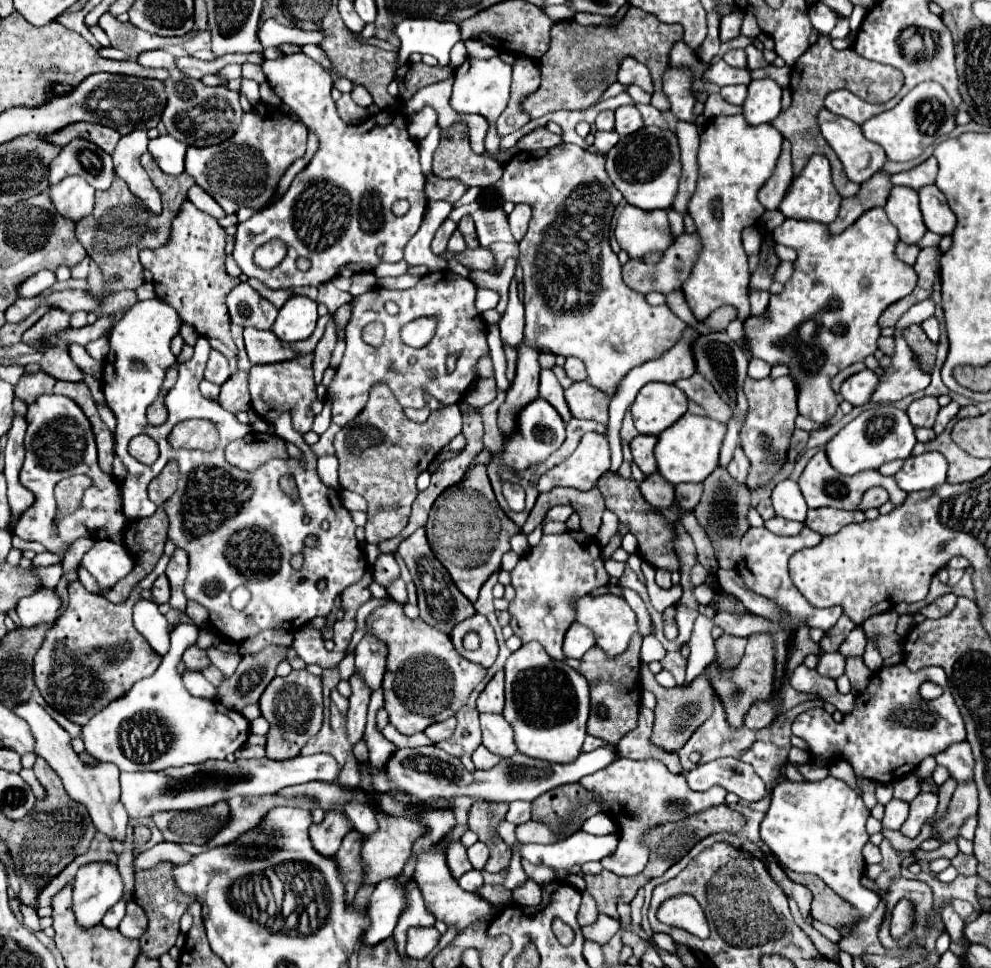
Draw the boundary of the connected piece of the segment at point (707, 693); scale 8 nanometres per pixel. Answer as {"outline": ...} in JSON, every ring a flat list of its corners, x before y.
{"outline":[[641,665,641,687,651,691,657,697,657,707,655,707,655,725,653,725,653,733,651,733,651,743,667,753,675,753,679,751,689,737,695,733,695,729,707,721,707,717,711,717,711,709,713,709,713,687,709,677,703,673,699,675,689,687,675,687,675,689,663,689,657,681,655,675,651,673,651,669,647,665]]}

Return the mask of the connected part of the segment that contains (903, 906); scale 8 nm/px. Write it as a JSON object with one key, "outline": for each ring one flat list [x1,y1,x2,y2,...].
{"outline":[[899,901,893,909,893,917,891,917,891,935,895,939,899,939,907,929,911,929,913,925,913,913,911,913,911,905,907,905,907,901]]}

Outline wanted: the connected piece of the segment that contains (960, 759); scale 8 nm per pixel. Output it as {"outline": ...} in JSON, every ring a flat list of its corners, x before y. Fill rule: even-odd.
{"outline":[[959,741,953,743,951,747,947,747,945,751,935,755,937,763,947,767,951,777,959,781,969,781,971,779,971,769,973,769,973,757,971,757,971,747,967,745,967,741]]}

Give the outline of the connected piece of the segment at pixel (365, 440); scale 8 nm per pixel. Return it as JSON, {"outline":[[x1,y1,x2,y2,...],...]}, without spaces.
{"outline":[[383,383,371,389,365,409,335,435,335,455,339,459,339,483,343,489,363,495,369,505,367,525,365,525,367,543,381,543,403,531,403,527,409,521,411,505,419,493,415,487,417,475,427,471,427,467,437,457,437,453,445,445,449,445,451,439,459,433,461,433,461,411,457,405,449,405,439,411,433,411,425,423,415,423,403,413,403,407,395,401,395,397,389,393,389,389]]}

